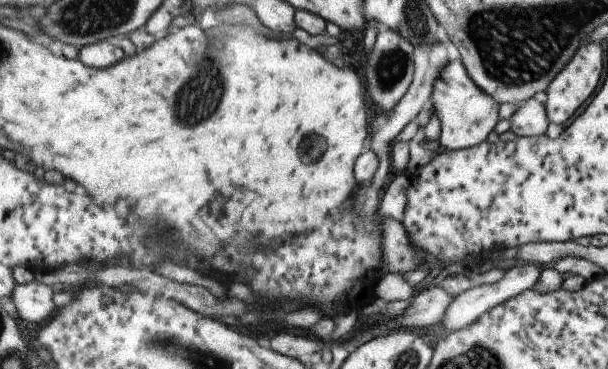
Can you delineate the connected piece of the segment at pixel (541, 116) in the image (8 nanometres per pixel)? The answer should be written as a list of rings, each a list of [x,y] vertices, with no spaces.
[[[533,98],[519,104],[508,119],[512,131],[522,137],[541,136],[549,124],[544,106]]]

